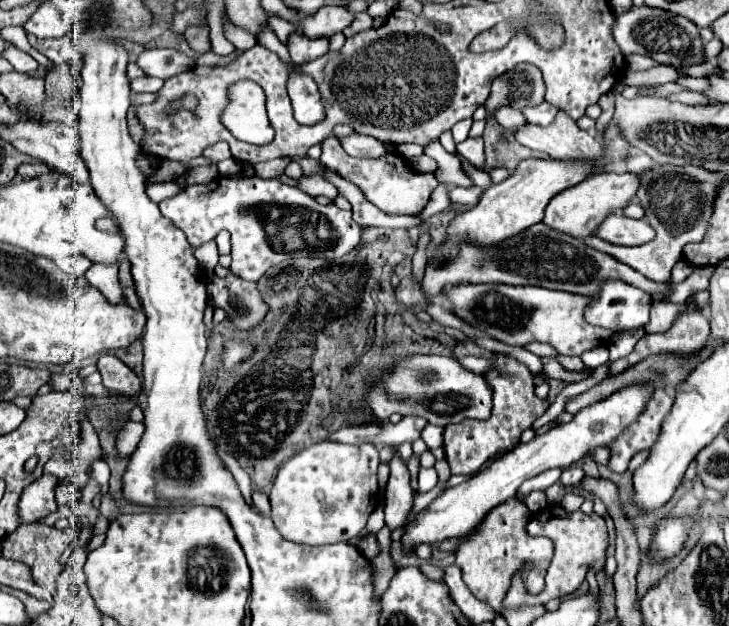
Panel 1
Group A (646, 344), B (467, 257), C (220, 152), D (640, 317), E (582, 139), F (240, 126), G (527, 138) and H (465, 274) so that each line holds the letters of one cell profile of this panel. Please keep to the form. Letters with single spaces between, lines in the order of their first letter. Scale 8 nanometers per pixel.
A
B H
C
D
E G
F

